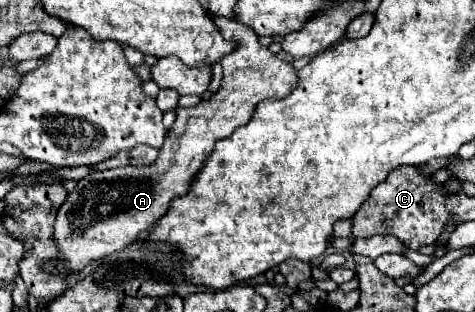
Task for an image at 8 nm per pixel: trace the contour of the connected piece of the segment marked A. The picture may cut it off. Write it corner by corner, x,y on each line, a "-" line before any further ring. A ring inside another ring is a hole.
215,16
215,24
225,38
237,38
239,42
237,50
221,60
221,88
209,100
201,100
193,108
175,110
177,118
167,130
165,144
153,164
87,174
77,182
75,190
57,210
53,236
61,252
57,260
63,262
67,274
81,272
87,264
99,262
133,244
141,232
149,230
167,212
173,198
183,196
189,190
191,178
201,170
217,140
229,138
237,126
245,126
261,100
271,96
285,98
293,88
297,88
297,70
269,48
261,46
253,28
219,16

